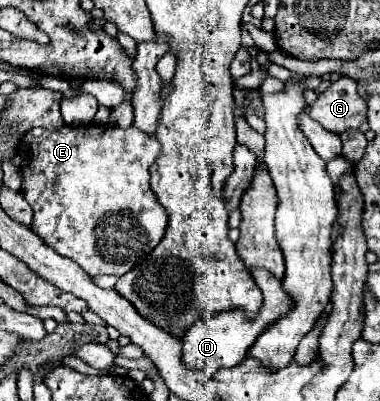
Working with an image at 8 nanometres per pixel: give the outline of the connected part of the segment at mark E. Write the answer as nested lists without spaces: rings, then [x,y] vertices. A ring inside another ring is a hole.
[[[87,124],[87,126],[61,126],[57,130],[47,130],[47,128],[33,128],[23,136],[23,148],[27,154],[21,154],[23,164],[21,164],[21,174],[23,174],[23,196],[33,208],[33,232],[41,236],[53,250],[57,250],[61,256],[67,256],[75,260],[89,276],[103,276],[103,274],[115,274],[123,276],[129,270],[135,268],[135,264],[143,262],[149,252],[155,248],[155,244],[161,240],[165,226],[167,226],[167,212],[159,204],[155,192],[149,186],[149,168],[159,156],[159,140],[155,136],[149,136],[141,132],[139,128],[121,128],[121,126],[111,126],[111,124]]]

